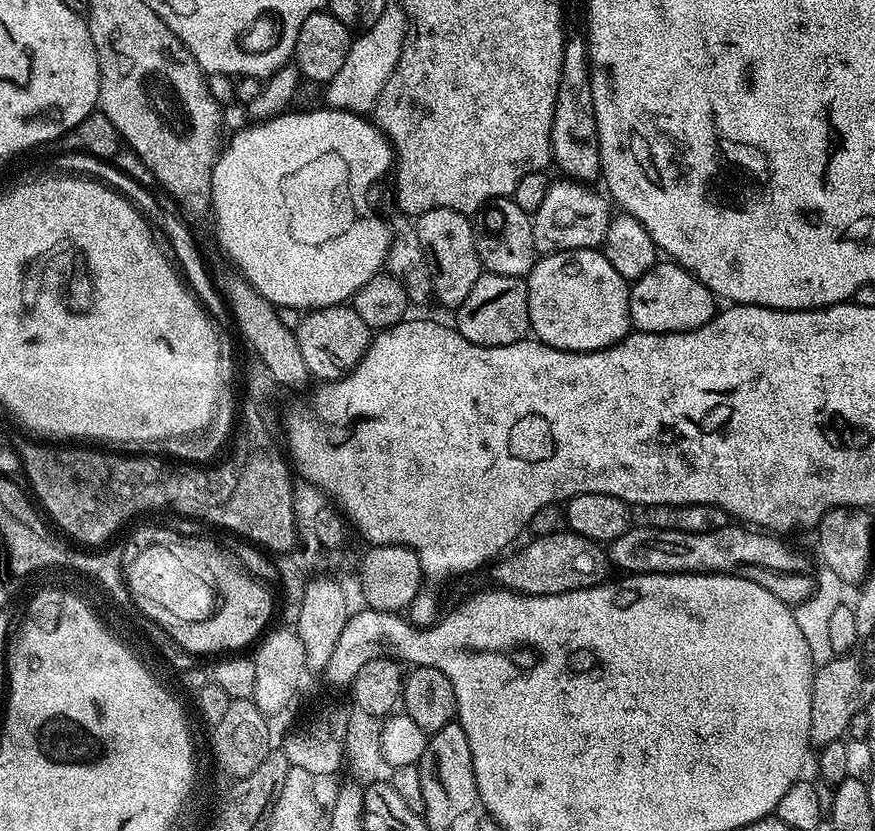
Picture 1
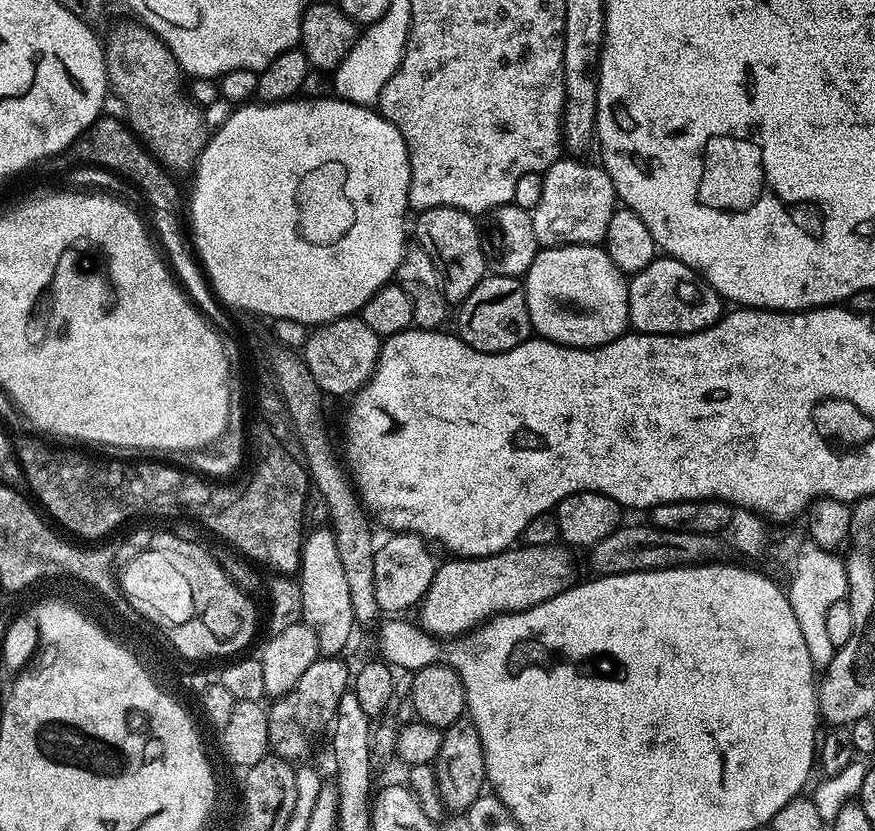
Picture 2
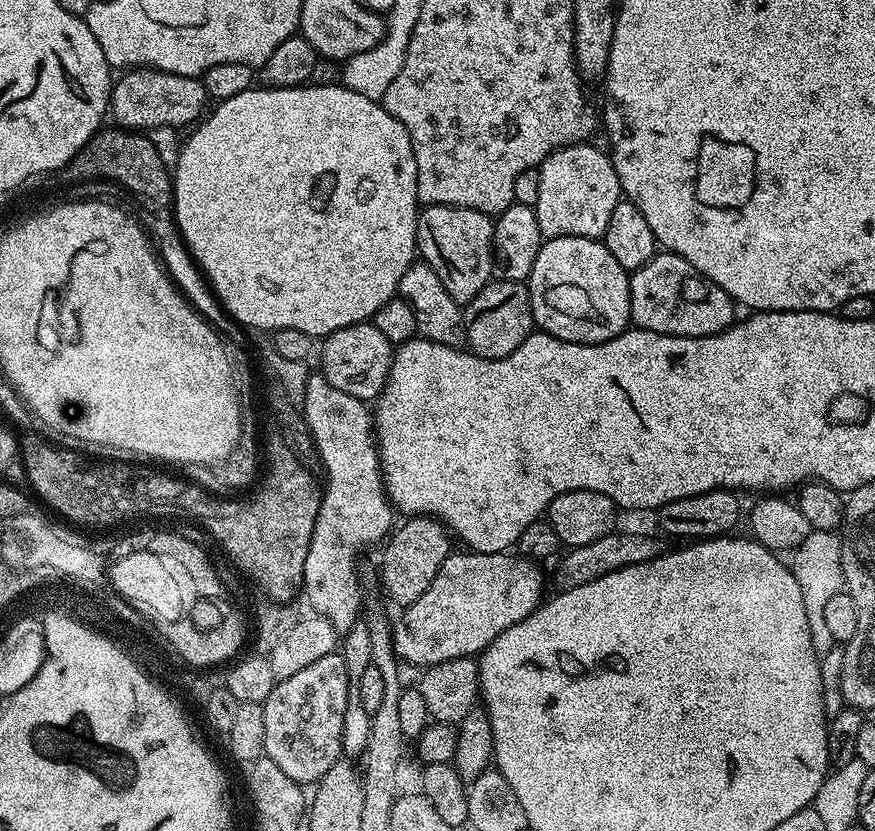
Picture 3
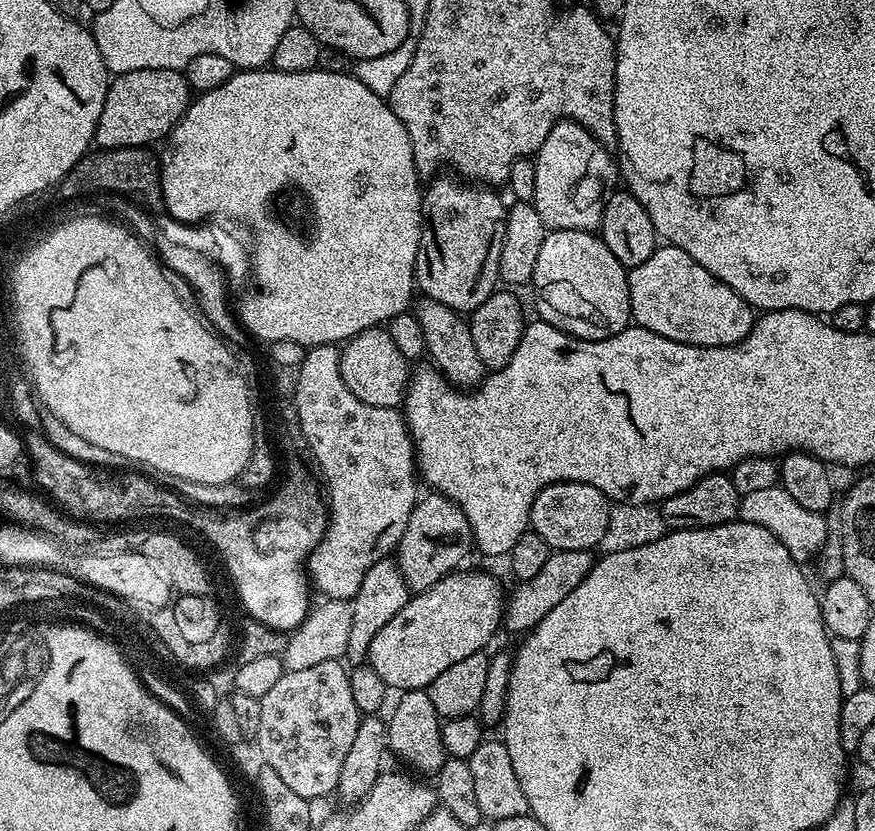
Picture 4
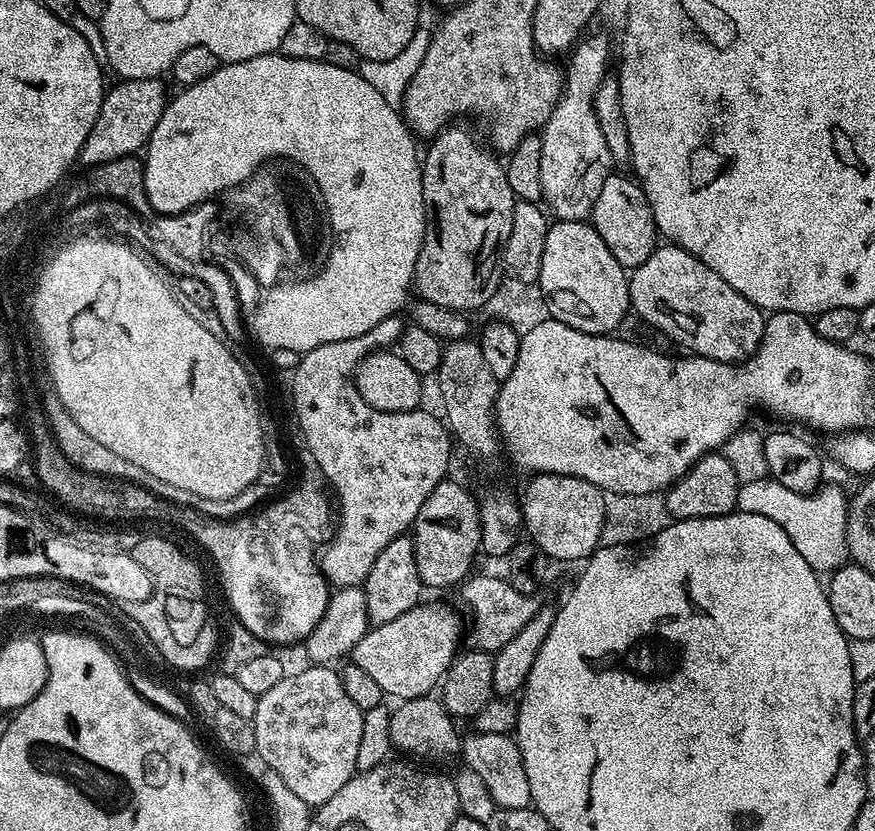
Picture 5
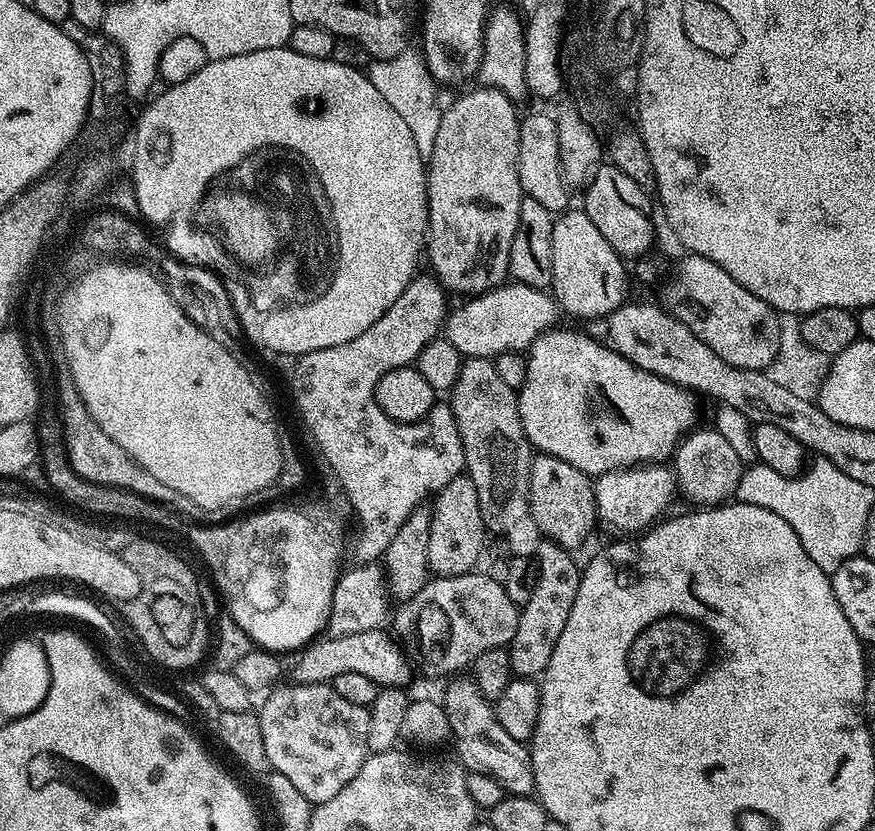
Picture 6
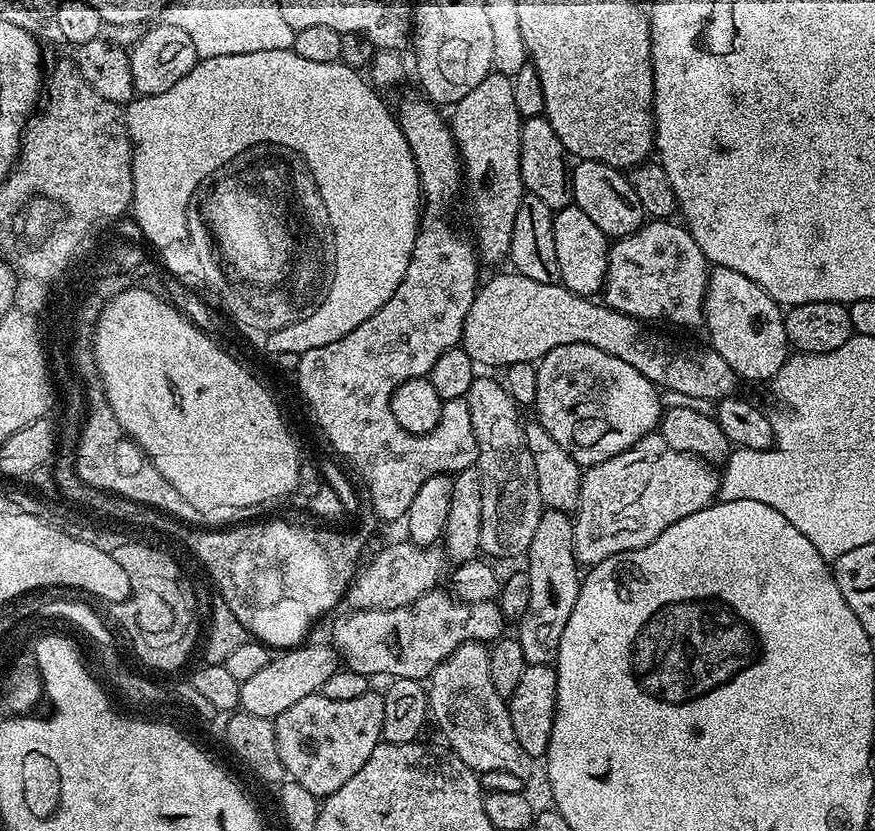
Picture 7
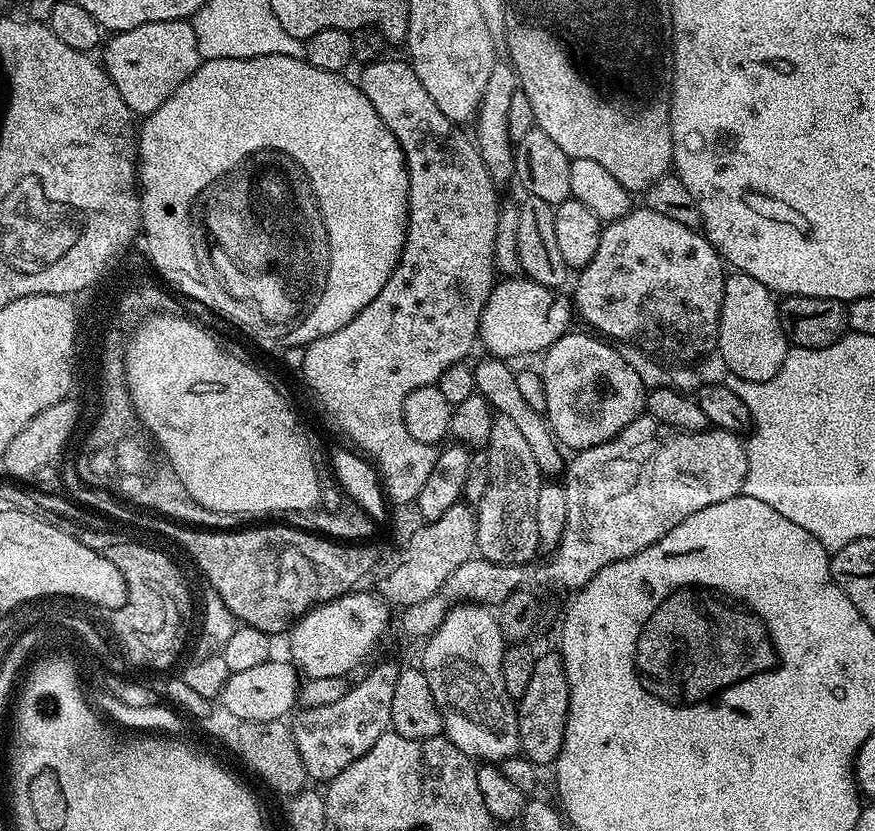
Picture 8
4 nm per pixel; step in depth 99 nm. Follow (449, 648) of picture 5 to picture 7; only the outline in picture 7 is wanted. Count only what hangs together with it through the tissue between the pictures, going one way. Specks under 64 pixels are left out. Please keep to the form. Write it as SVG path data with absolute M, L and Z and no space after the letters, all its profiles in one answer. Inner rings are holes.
M327 643L310 644L273 655L265 669L258 670L258 674L240 681L240 708L250 714L258 714L258 718L272 720L307 695L319 693L326 678L330 678L330 674L334 674L341 667L342 660L335 647Z

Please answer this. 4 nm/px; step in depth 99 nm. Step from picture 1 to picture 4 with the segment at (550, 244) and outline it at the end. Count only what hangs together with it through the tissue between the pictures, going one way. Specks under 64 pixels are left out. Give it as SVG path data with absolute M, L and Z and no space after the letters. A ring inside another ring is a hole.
M561 120L554 126L554 130L550 130L550 134L546 134L546 142L542 142L534 157L536 173L534 198L531 201L545 229L583 232L599 229L606 193L613 187L612 179L618 176L613 153L611 156L608 152L611 151L599 144L587 128L572 120Z

